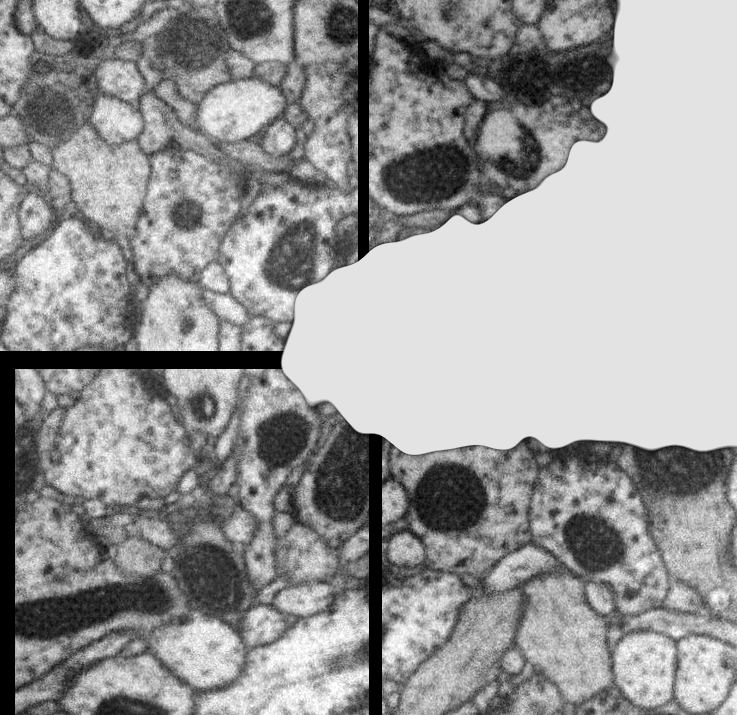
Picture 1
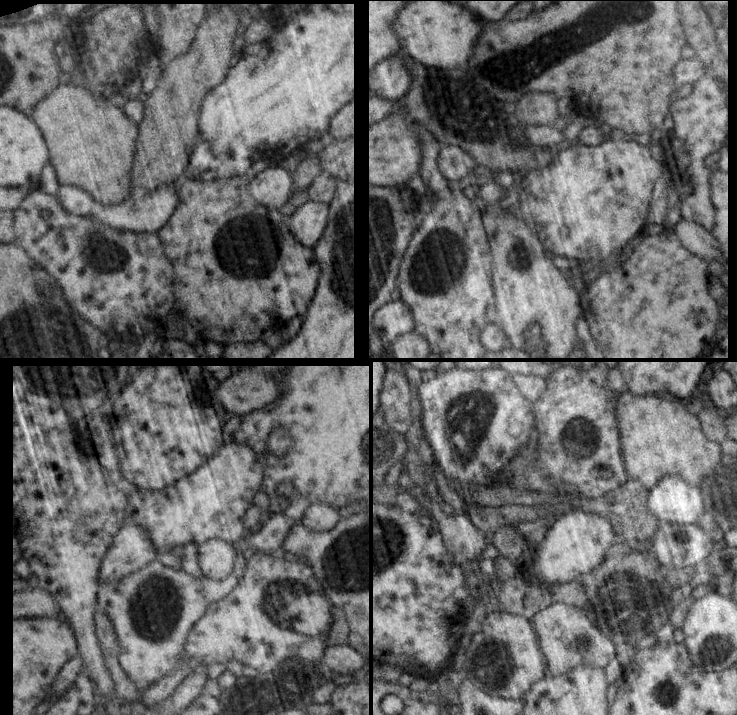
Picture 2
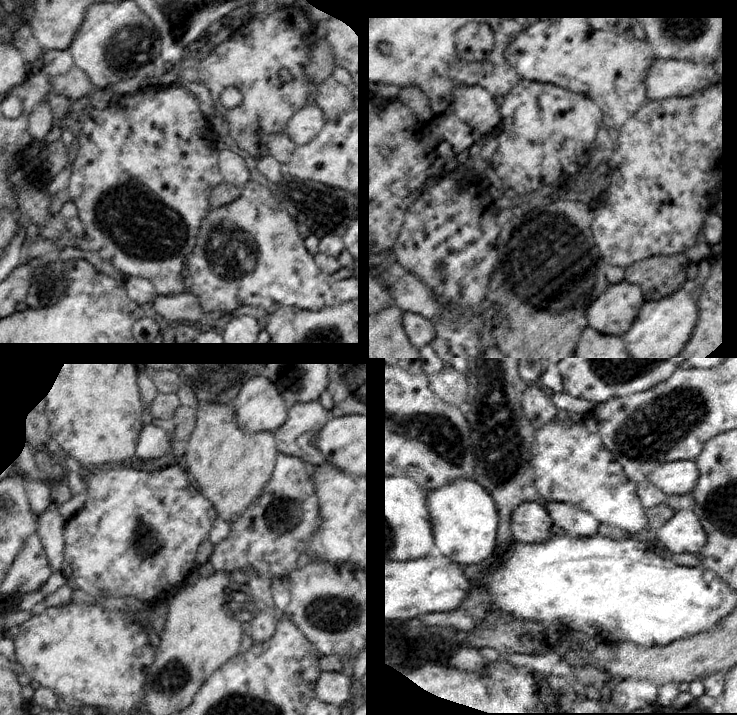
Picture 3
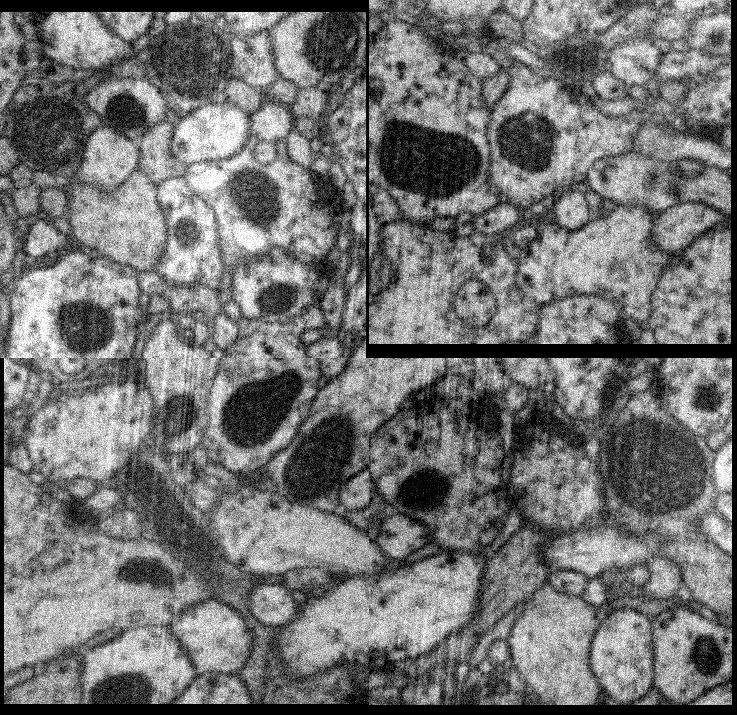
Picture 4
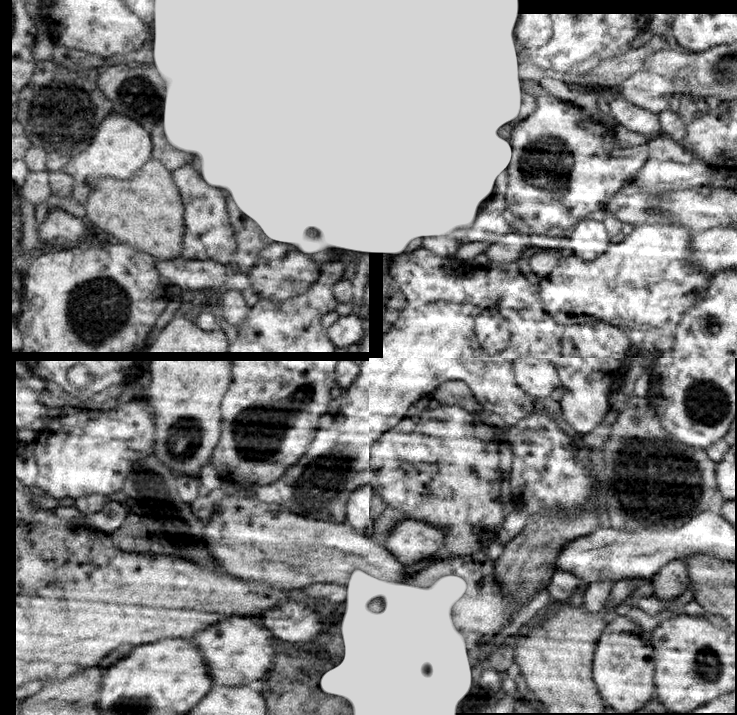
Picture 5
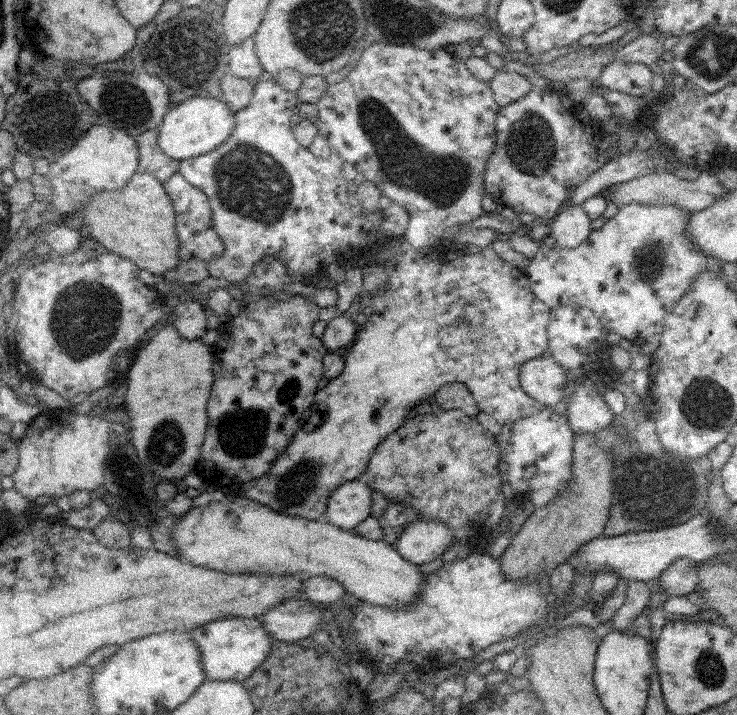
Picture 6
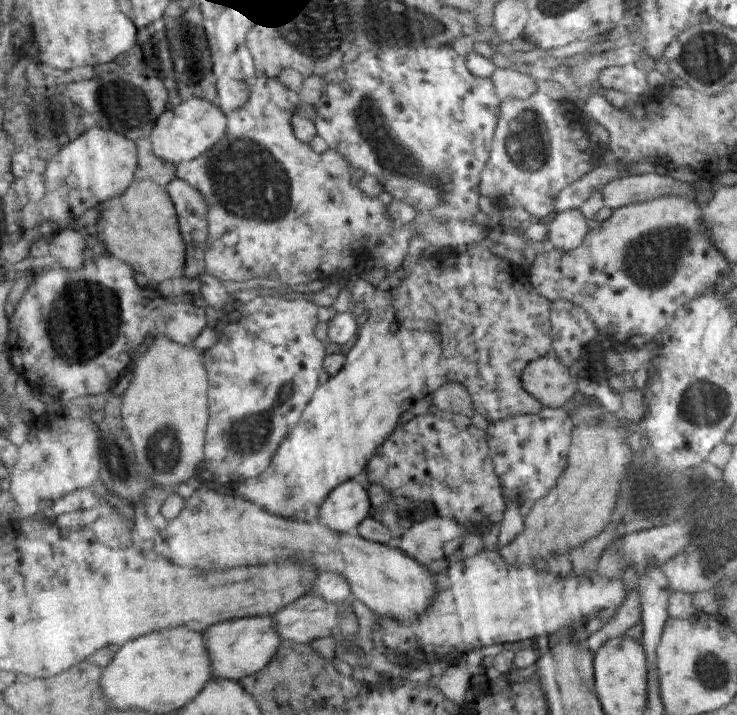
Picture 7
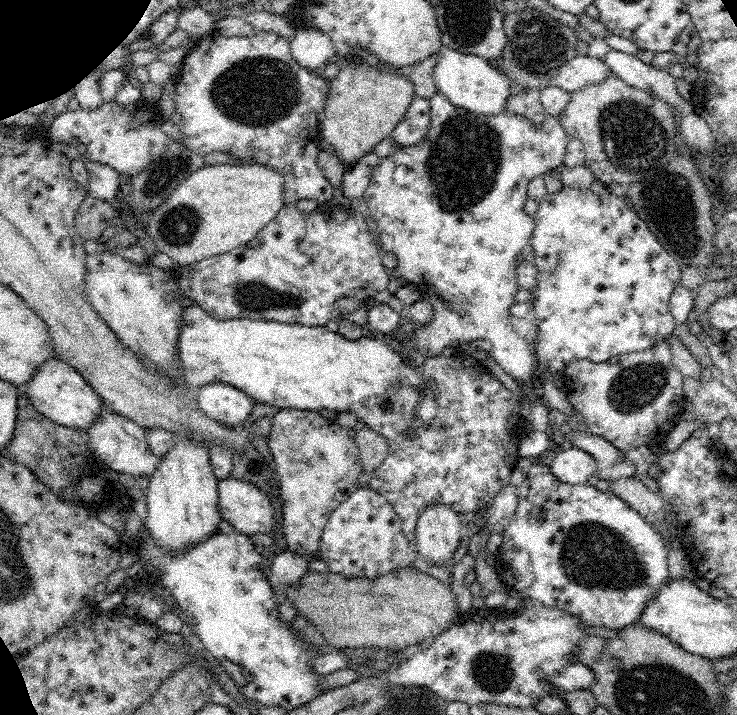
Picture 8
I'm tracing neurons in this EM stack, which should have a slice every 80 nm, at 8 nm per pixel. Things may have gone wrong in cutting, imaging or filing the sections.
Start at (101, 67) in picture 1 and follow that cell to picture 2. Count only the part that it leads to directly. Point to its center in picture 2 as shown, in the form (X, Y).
(680, 545)

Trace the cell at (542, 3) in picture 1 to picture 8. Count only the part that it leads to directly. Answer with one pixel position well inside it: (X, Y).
(730, 313)

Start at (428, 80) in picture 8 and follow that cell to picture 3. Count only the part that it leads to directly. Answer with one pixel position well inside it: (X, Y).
(298, 437)

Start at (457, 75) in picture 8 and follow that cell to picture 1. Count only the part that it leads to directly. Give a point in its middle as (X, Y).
(239, 111)

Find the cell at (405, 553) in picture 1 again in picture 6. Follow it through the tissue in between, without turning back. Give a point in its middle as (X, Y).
(424, 541)

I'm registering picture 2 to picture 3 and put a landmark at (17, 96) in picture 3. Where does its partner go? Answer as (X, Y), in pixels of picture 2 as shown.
(538, 546)

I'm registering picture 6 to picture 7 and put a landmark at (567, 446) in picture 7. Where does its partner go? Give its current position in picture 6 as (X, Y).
(567, 446)

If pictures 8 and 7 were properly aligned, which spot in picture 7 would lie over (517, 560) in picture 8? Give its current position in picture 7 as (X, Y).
(618, 328)

